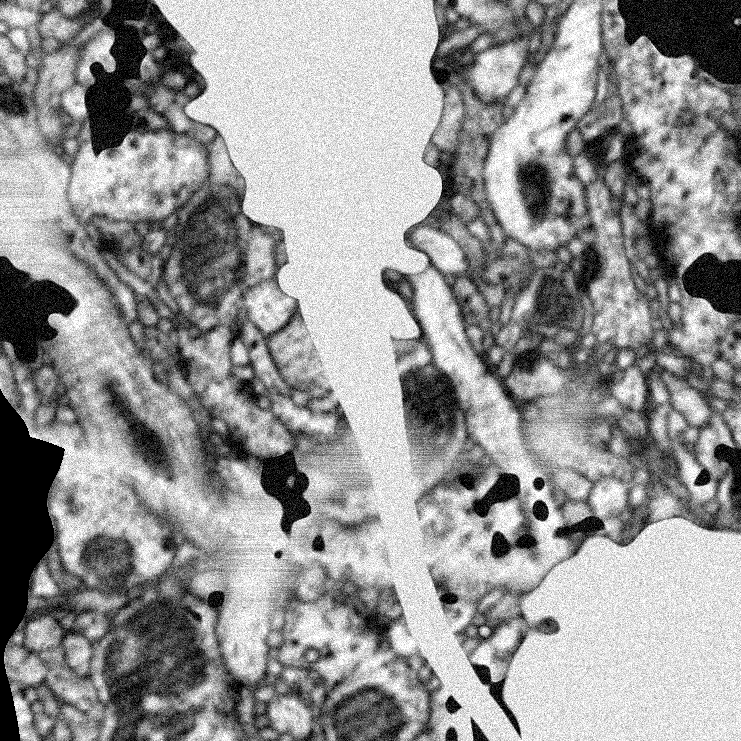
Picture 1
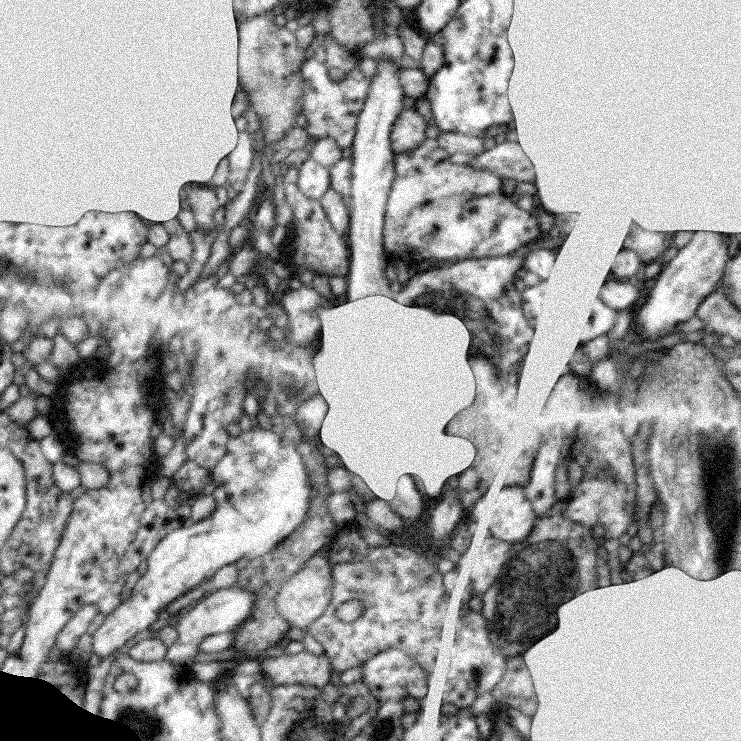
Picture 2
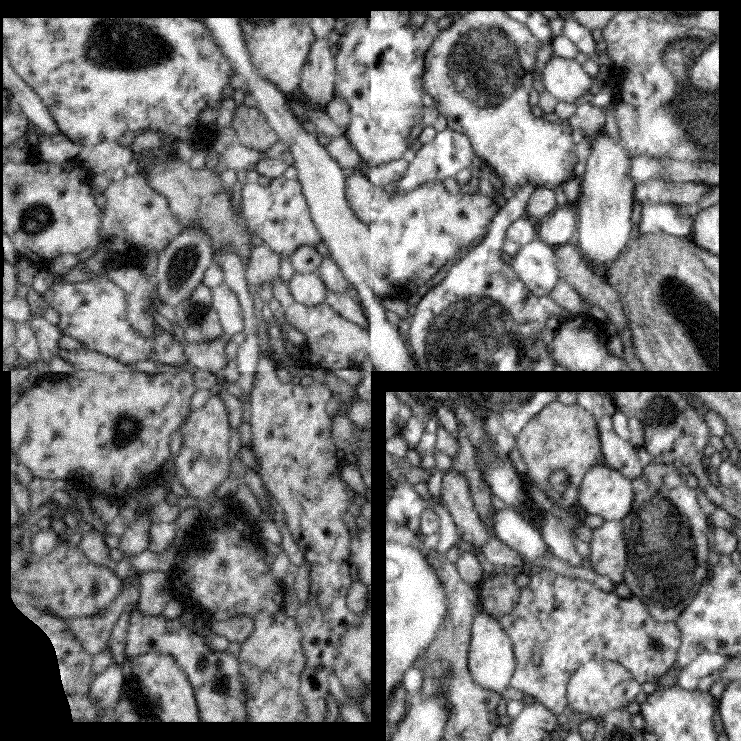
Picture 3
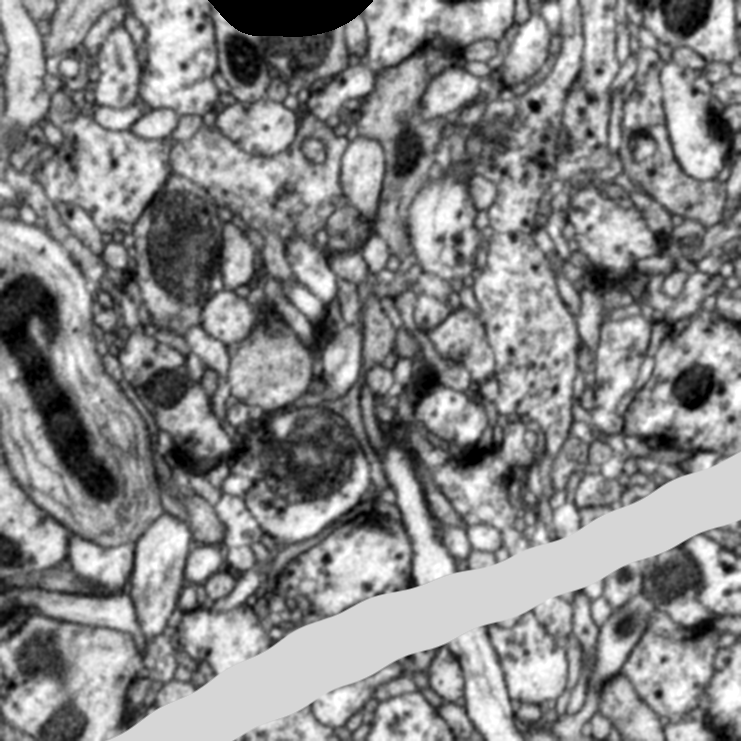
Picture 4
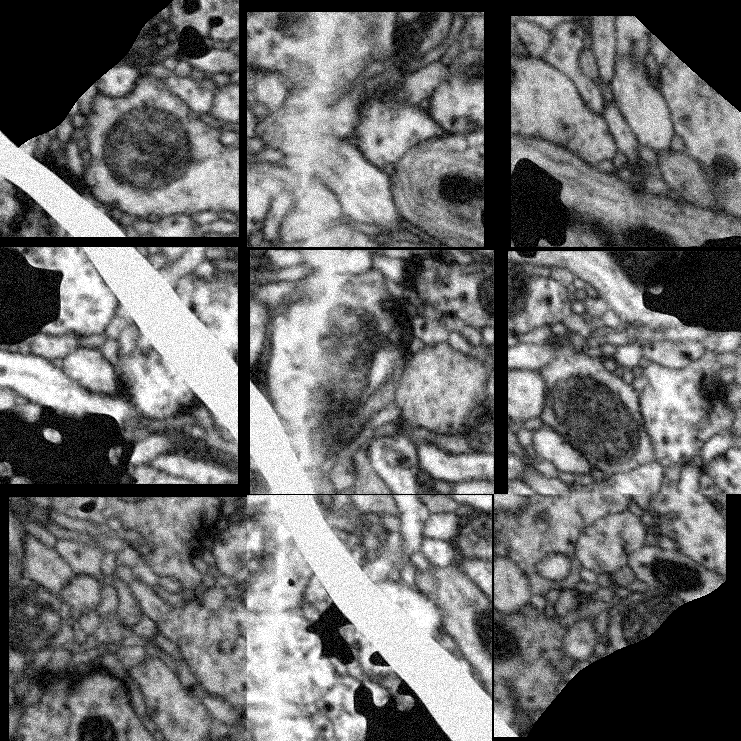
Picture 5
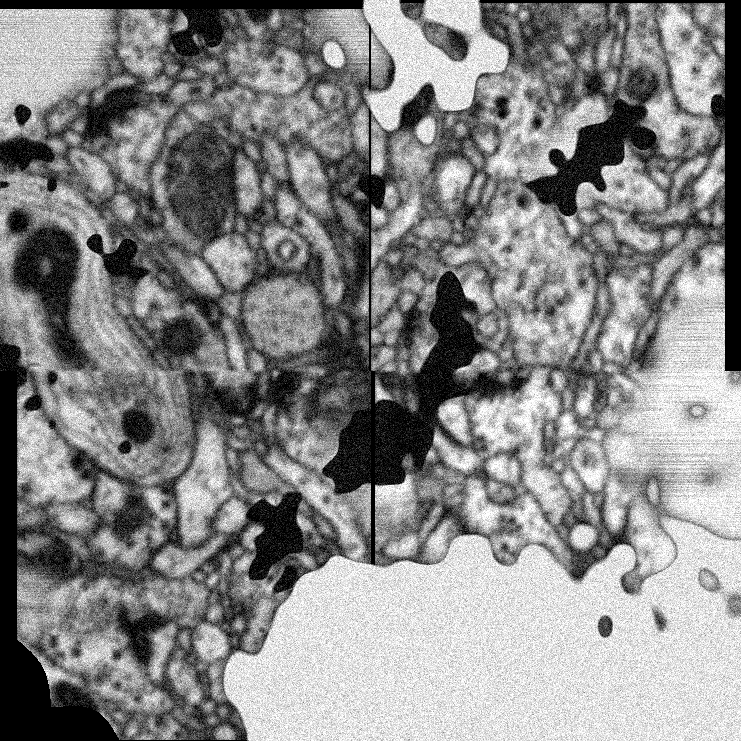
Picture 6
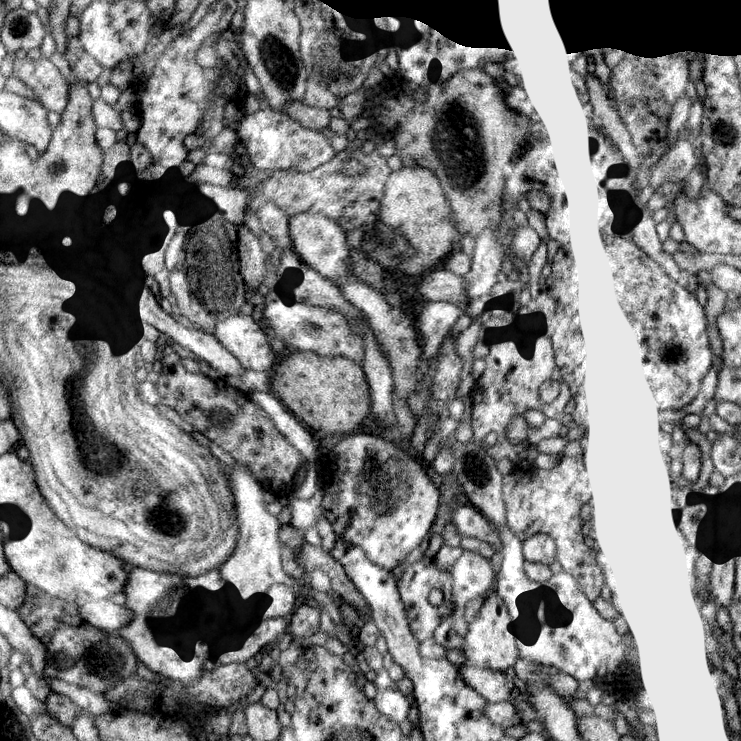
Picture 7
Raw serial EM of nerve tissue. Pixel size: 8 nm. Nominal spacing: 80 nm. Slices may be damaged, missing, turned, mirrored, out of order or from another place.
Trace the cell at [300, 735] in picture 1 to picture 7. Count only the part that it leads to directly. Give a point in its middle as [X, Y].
[263, 726]

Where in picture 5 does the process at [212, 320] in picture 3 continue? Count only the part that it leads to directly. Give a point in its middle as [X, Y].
[45, 567]

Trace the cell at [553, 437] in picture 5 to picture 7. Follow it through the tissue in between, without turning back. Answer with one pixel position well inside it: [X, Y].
[252, 263]

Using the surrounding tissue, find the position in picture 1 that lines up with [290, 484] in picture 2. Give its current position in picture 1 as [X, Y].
[513, 203]

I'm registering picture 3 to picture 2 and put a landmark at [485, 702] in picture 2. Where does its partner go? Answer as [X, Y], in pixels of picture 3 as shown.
[679, 663]

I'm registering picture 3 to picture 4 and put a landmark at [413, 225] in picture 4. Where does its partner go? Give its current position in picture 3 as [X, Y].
[430, 600]

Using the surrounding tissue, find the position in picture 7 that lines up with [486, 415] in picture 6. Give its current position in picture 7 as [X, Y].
[521, 500]

